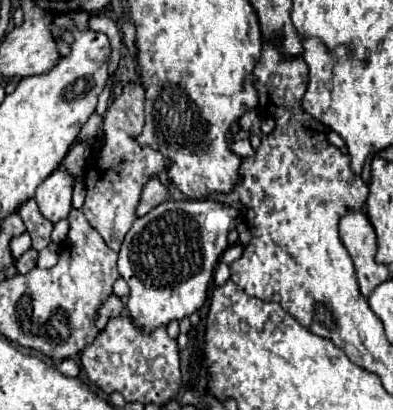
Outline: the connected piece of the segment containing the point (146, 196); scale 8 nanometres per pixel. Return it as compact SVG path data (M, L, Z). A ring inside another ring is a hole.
M152 178L146 186L144 186L144 192L142 192L142 200L136 208L136 214L138 216L144 216L148 214L152 208L156 208L158 204L162 202L168 202L170 200L170 186L166 184L166 180L162 178Z

